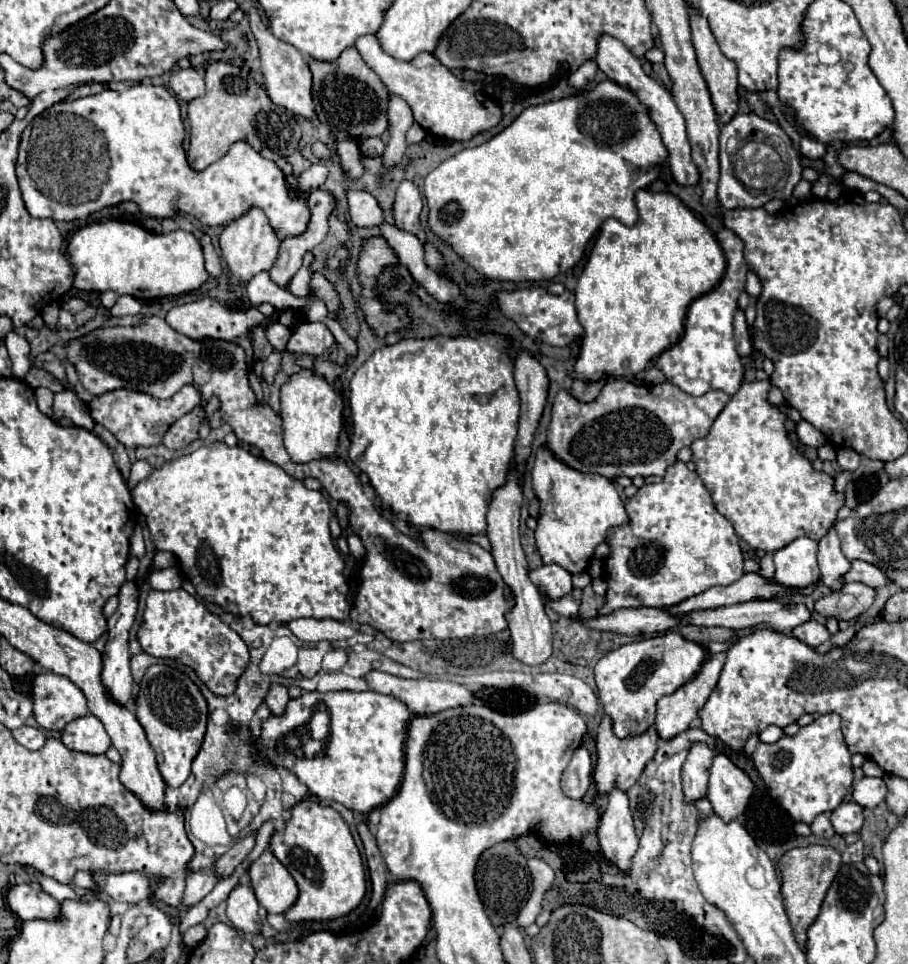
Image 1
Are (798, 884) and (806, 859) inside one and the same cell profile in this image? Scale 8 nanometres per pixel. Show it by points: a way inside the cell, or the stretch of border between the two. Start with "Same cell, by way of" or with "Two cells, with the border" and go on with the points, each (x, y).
Same cell, by way of (802, 872)

